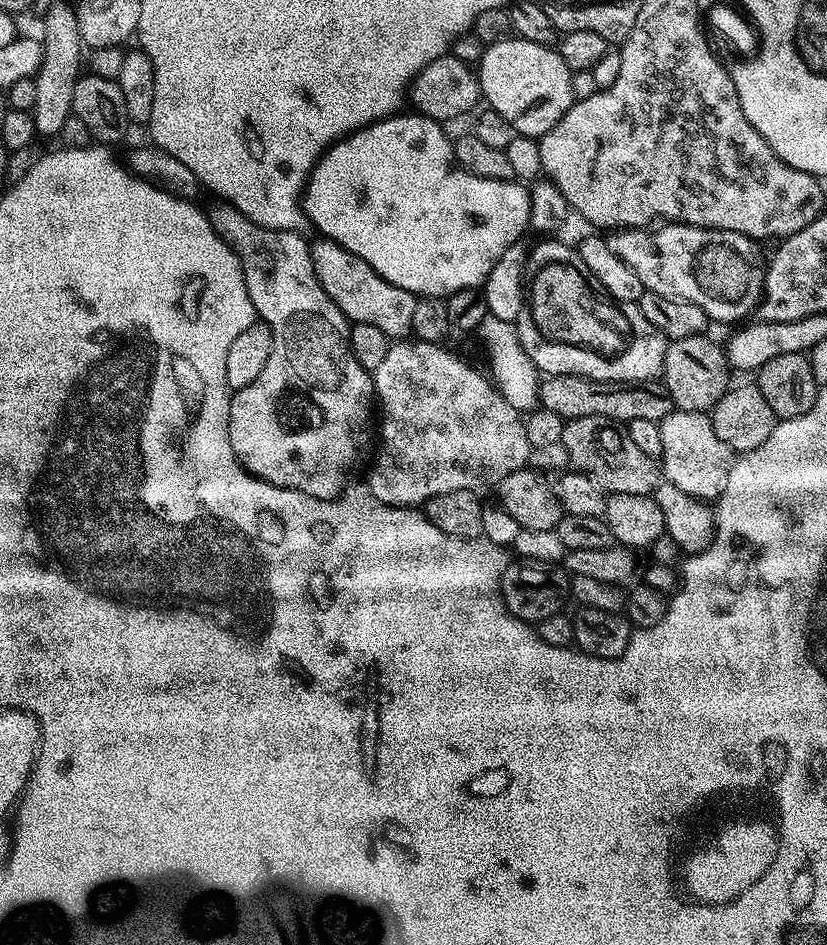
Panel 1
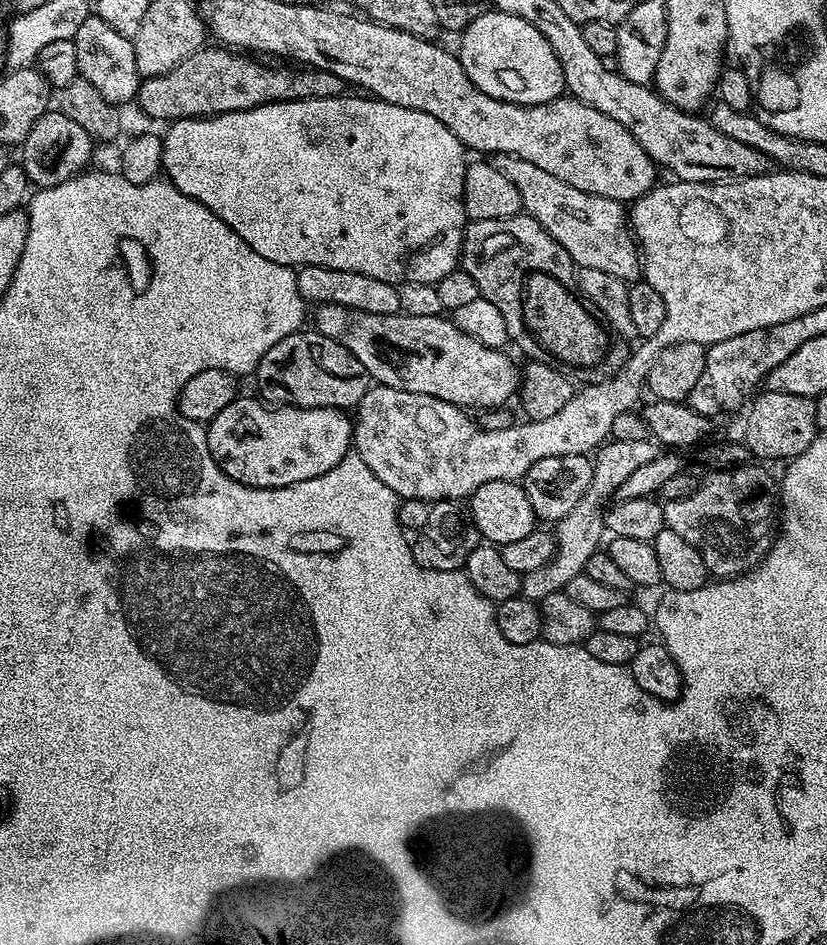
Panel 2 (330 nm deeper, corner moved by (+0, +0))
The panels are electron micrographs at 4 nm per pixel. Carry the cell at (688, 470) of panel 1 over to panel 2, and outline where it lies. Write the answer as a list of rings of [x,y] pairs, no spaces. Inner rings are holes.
[[[749,462],[739,466],[729,467],[727,470],[712,470],[705,480],[701,479],[686,498],[669,500],[664,504],[664,523],[674,534],[682,534],[686,542],[705,553],[729,552],[732,556],[740,556],[748,552],[748,560],[712,560],[707,561],[708,571],[716,578],[735,578],[751,572],[754,566],[759,565],[772,549],[774,528],[772,532],[772,511],[778,508],[778,496],[774,491],[774,480],[767,472],[767,467],[756,462]]]

